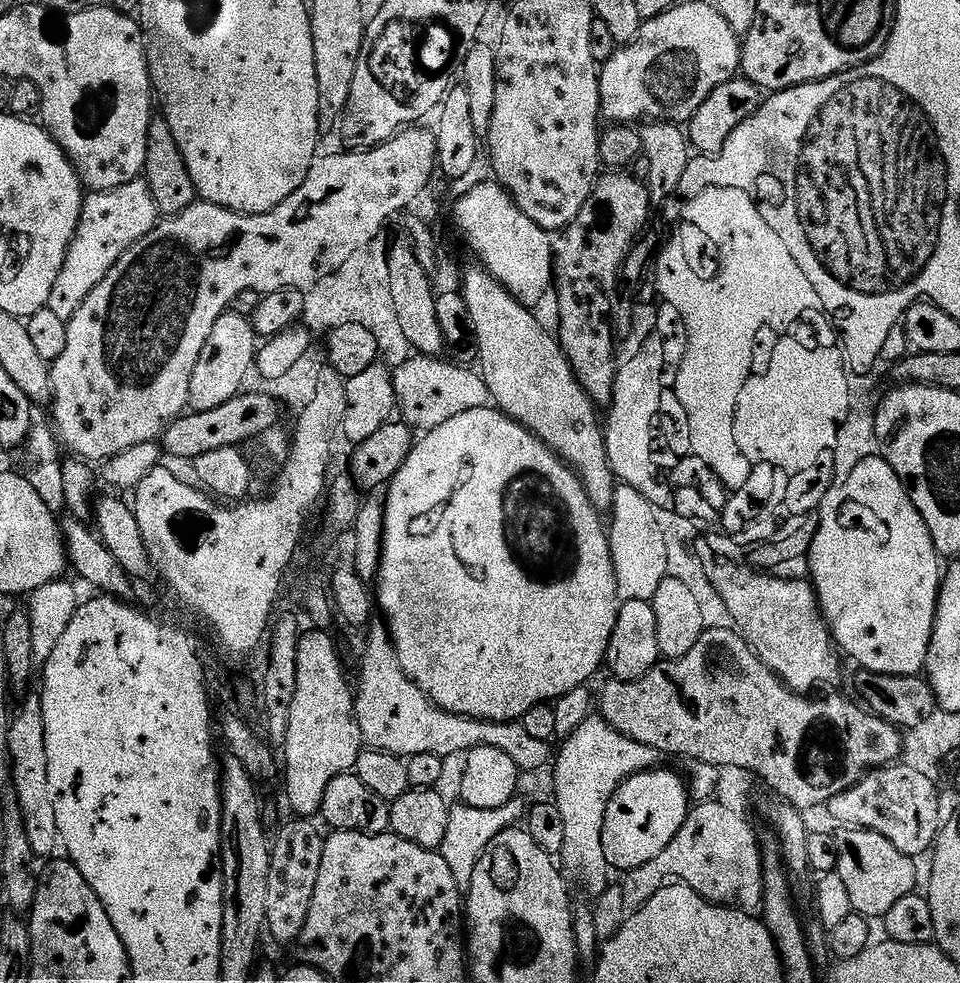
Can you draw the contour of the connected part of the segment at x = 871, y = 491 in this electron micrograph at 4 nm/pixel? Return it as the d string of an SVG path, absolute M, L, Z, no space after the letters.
M883 457L878 460L868 460L860 464L850 473L848 483L840 485L840 491L828 500L827 506L822 506L818 511L820 525L814 528L811 540L812 568L814 574L812 581L816 587L816 598L820 607L820 615L834 641L835 647L845 657L853 656L860 663L859 667L866 672L877 672L878 674L890 674L891 676L919 676L925 671L928 662L928 651L932 641L932 631L936 621L936 601L940 599L940 586L942 583L942 557L934 546L934 538L930 538L930 530L926 530L926 522L922 522L922 514L910 502L910 494L904 489L904 484L894 474Z

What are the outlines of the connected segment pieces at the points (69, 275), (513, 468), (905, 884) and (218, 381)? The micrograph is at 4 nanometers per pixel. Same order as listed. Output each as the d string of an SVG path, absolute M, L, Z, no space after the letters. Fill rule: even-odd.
M144 178L126 182L126 186L118 186L109 192L93 192L85 199L70 250L62 262L62 270L58 270L58 282L54 282L54 290L50 290L48 307L38 310L38 314L26 320L31 344L43 360L51 362L62 354L66 348L66 321L75 314L78 306L82 306L82 302L86 302L94 286L98 286L98 282L110 274L118 258L122 258L130 246L146 238L146 234L156 228L161 216Z
M495 407L466 410L466 414L458 414L450 418L450 422L431 428L413 443L412 453L406 462L402 462L398 474L394 474L387 492L388 500L383 501L384 529L374 596L376 600L380 599L383 619L402 670L432 703L450 714L468 716L472 720L510 724L523 721L530 706L554 702L562 694L570 694L570 690L583 688L589 683L587 680L605 663L616 621L618 597L614 562L605 521L604 524L600 521L601 513L590 502L580 477L556 453L550 451L533 432L527 432L517 420L510 419Z
M844 828L835 833L837 842L837 866L835 871L842 878L850 893L852 911L865 918L882 918L902 898L913 895L916 888L916 864L913 857L902 854L882 834L874 834L865 828Z
M231 310L224 312L222 318L214 322L214 330L210 330L210 338L206 338L202 354L198 354L198 362L190 378L188 408L194 412L214 410L222 406L222 402L230 402L230 398L241 395L242 378L246 370L255 365L257 351L258 337L251 319Z

